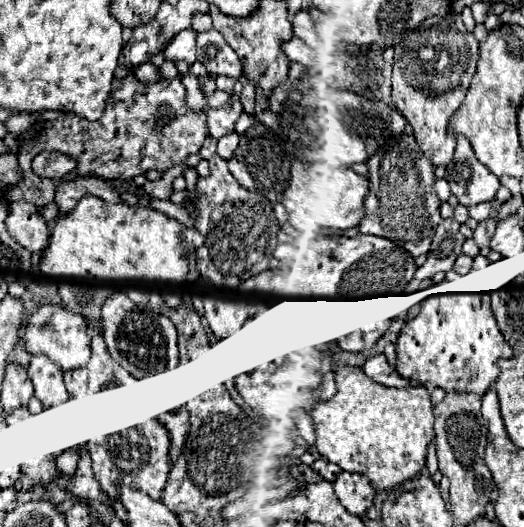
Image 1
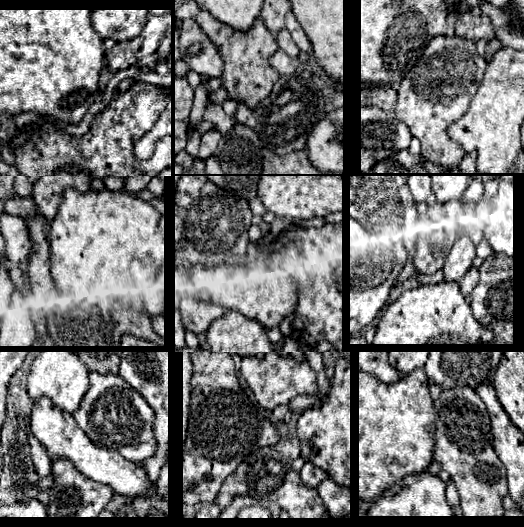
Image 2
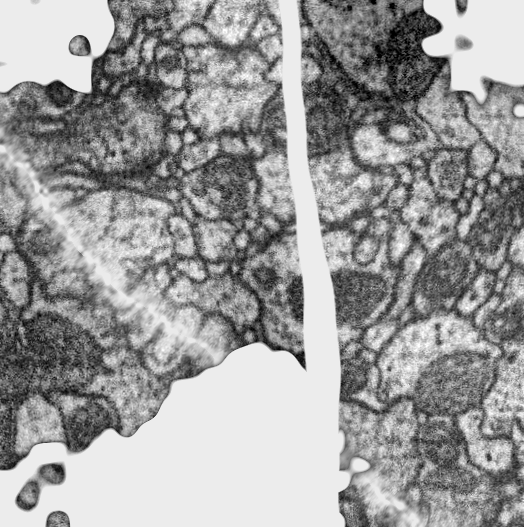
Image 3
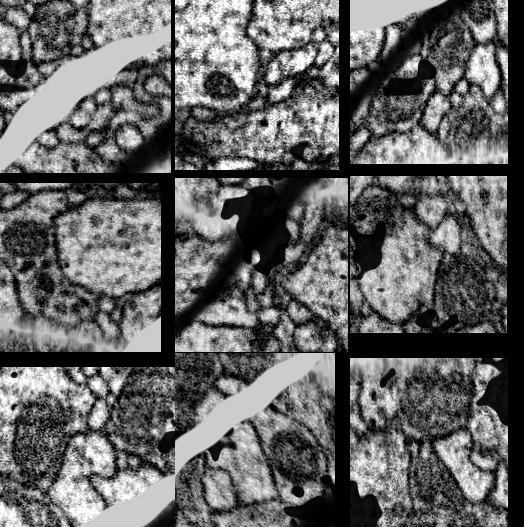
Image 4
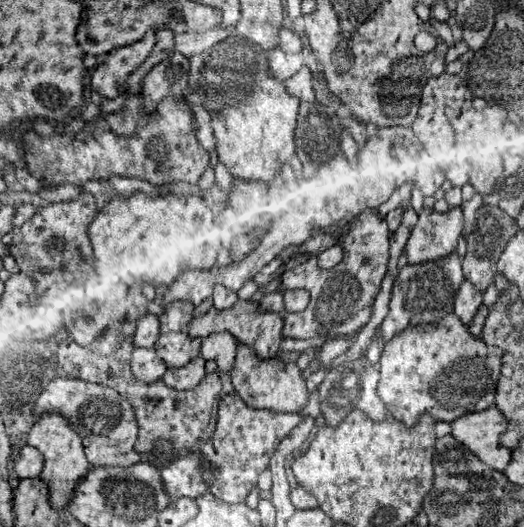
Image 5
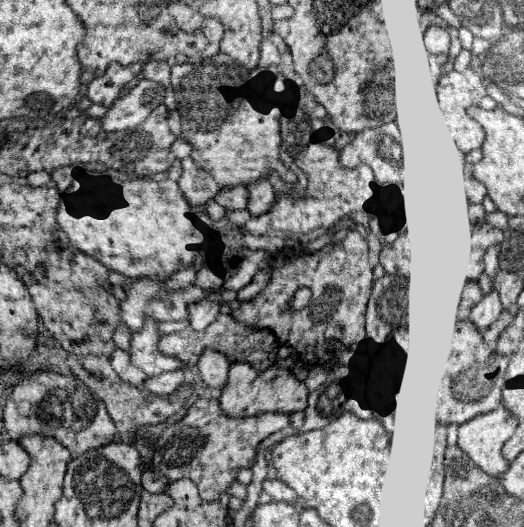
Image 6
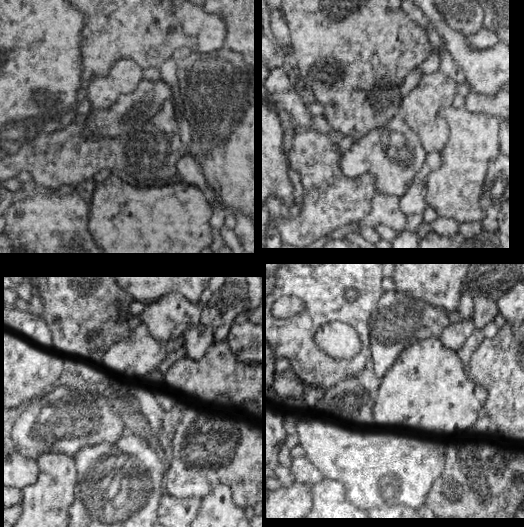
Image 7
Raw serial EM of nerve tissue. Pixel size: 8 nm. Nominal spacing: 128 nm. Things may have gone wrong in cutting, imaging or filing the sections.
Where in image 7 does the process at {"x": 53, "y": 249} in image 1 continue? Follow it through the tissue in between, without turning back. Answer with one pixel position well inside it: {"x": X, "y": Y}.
{"x": 138, "y": 230}

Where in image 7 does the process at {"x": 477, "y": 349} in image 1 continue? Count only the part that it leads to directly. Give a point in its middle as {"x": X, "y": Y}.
{"x": 427, "y": 395}

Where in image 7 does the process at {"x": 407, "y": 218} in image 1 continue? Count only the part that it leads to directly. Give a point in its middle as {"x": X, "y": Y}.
{"x": 438, "y": 283}

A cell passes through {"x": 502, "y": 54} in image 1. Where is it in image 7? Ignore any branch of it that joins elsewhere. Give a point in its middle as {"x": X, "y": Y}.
{"x": 454, "y": 190}

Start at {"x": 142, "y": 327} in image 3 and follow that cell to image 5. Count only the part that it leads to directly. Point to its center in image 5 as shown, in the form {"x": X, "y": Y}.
{"x": 146, "y": 366}

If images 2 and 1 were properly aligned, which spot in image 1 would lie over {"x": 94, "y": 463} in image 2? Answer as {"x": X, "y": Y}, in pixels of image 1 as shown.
{"x": 99, "y": 485}

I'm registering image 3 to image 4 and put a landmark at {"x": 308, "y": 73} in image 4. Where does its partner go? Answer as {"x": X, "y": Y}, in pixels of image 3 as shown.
{"x": 130, "y": 78}

